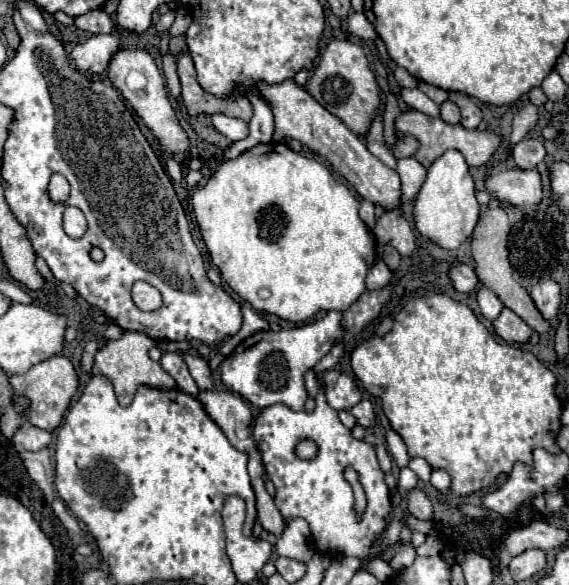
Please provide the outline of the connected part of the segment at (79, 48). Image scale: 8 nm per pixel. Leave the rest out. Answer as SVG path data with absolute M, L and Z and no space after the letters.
M93 35L85 43L79 43L71 51L71 61L79 71L101 73L107 69L111 55L121 47L115 35Z

